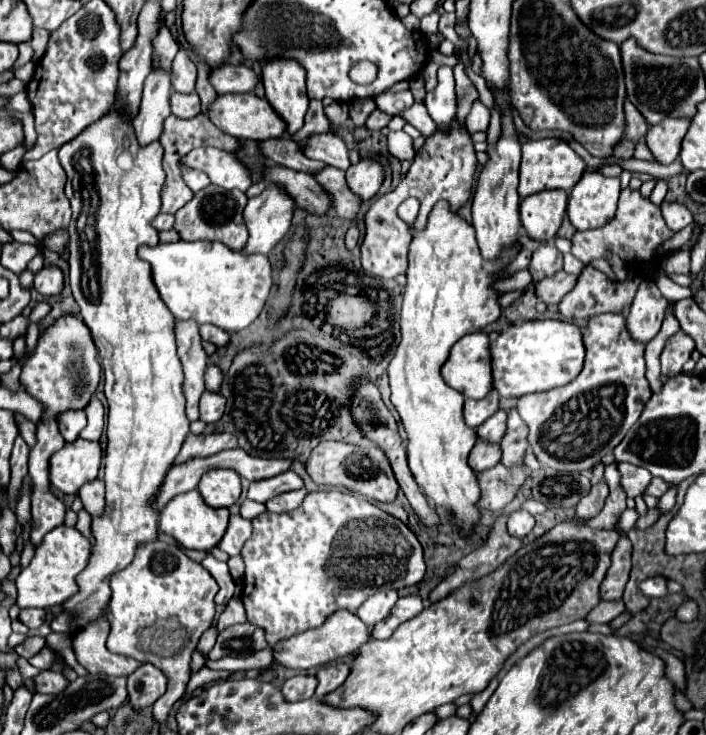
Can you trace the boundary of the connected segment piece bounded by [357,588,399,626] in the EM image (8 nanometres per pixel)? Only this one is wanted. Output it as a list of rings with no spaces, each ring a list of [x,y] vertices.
[[[393,588],[391,590],[381,590],[381,592],[369,596],[363,602],[363,608],[359,608],[359,614],[357,616],[363,622],[367,622],[369,626],[375,626],[377,622],[381,622],[381,620],[385,620],[389,616],[389,612],[395,606],[397,598],[399,598],[397,596],[397,590],[393,590]]]

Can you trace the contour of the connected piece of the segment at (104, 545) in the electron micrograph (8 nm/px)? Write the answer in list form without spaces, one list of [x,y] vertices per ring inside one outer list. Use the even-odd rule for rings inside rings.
[[[109,112],[107,116],[103,116],[103,120],[97,120],[95,124],[91,124],[91,128],[85,128],[77,138],[73,138],[71,142],[63,144],[59,148],[59,162],[63,166],[63,170],[67,172],[67,198],[71,202],[71,208],[73,208],[73,218],[71,218],[71,224],[69,224],[69,234],[71,234],[71,242],[69,242],[69,266],[71,266],[71,290],[73,290],[73,296],[77,300],[77,306],[79,306],[79,316],[83,318],[83,322],[89,326],[91,334],[93,334],[93,340],[95,340],[95,346],[99,350],[99,360],[101,360],[101,366],[103,366],[103,374],[105,374],[105,396],[107,396],[107,404],[109,404],[109,414],[107,414],[107,420],[109,420],[109,426],[107,426],[107,454],[105,454],[105,484],[107,484],[107,494],[105,494],[105,510],[103,514],[99,516],[93,516],[93,522],[91,522],[91,534],[95,538],[95,548],[91,552],[91,558],[89,558],[89,564],[87,568],[75,578],[77,580],[77,586],[79,586],[79,592],[75,596],[71,596],[69,600],[65,600],[61,606],[65,612],[77,613],[76,621],[73,621],[70,626],[70,635],[74,636],[83,630],[87,624],[91,622],[97,622],[99,618],[105,616],[107,608],[109,608],[109,600],[111,600],[111,588],[109,588],[109,578],[111,574],[115,574],[117,570],[123,570],[127,568],[135,554],[137,554],[137,548],[143,546],[143,544],[149,544],[149,542],[157,542],[157,532],[159,532],[159,510],[155,510],[151,504],[153,500],[157,498],[157,494],[161,492],[161,486],[165,482],[165,476],[167,472],[171,470],[187,434],[189,434],[189,420],[185,416],[185,396],[183,396],[183,368],[181,368],[181,360],[177,356],[177,346],[175,346],[175,336],[173,336],[173,322],[175,318],[171,316],[169,308],[163,304],[163,300],[159,298],[159,292],[153,284],[153,278],[151,278],[151,266],[141,260],[137,256],[137,250],[139,246],[155,246],[159,244],[159,238],[157,238],[157,232],[149,226],[151,218],[155,218],[159,214],[159,206],[161,206],[161,198],[159,198],[159,192],[163,188],[163,180],[165,180],[165,172],[161,168],[161,156],[163,156],[163,148],[159,142],[155,144],[149,144],[149,146],[139,146],[137,144],[137,138],[133,134],[133,126],[123,122],[115,112]],[[127,150],[131,152],[133,156],[133,168],[131,170],[121,170],[117,166],[117,156]]]

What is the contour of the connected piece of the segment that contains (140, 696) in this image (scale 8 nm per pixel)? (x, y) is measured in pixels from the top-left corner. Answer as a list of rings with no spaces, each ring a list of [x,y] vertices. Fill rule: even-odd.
[[[141,664],[127,678],[127,690],[129,690],[129,706],[135,712],[141,712],[147,706],[153,706],[155,700],[165,694],[167,680],[165,674],[153,664]]]

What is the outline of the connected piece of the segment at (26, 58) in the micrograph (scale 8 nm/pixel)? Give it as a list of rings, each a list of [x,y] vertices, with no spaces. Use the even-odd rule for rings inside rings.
[[[29,42],[19,44],[19,58],[17,58],[17,62],[15,62],[15,68],[25,66],[27,62],[31,62],[31,58],[33,58],[33,48],[31,48],[31,44],[29,44]]]

